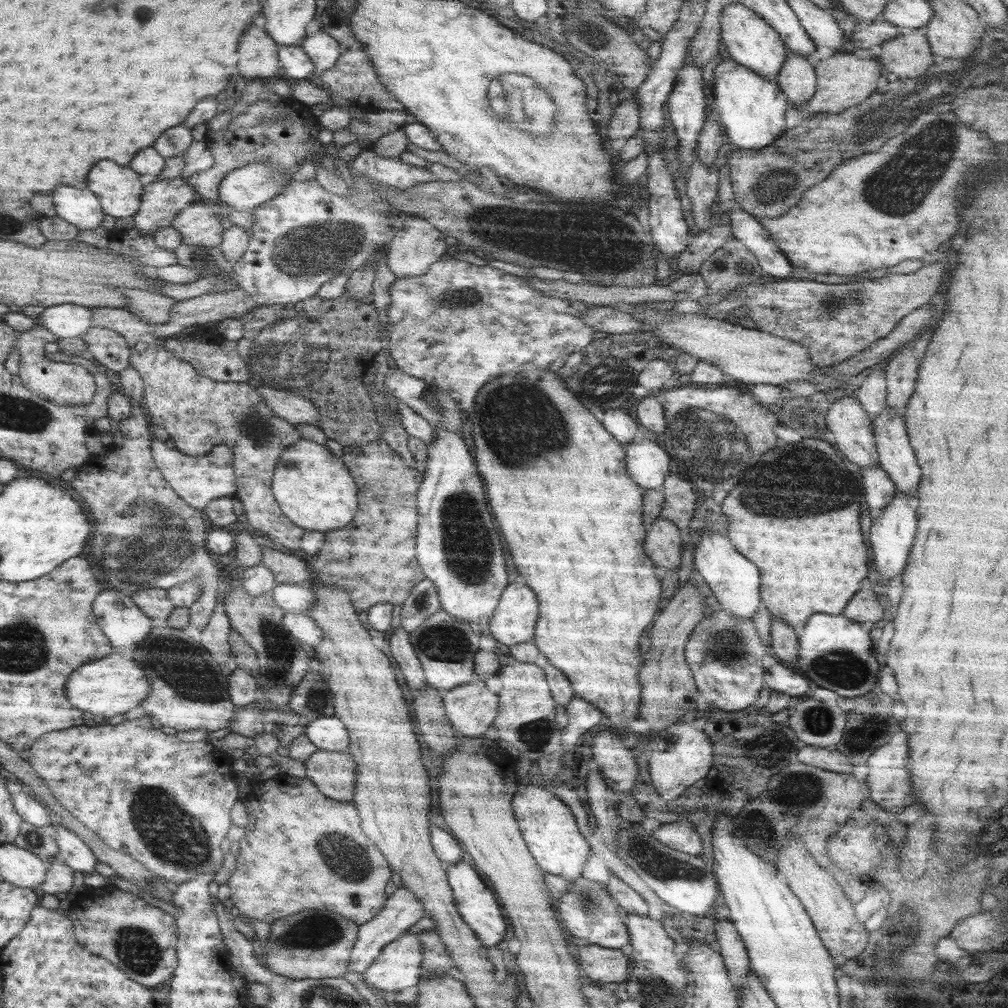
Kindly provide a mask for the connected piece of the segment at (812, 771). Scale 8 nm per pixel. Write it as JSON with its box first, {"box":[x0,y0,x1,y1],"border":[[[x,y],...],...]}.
{"box":[731,762,869,906],"border":[[[789,762],[777,774],[771,776],[771,782],[767,782],[765,792],[761,792],[757,798],[759,804],[755,806],[761,818],[755,818],[753,802],[747,802],[739,810],[739,814],[731,818],[731,824],[735,828],[733,836],[737,836],[749,852],[759,856],[773,868],[777,868],[777,860],[783,848],[787,848],[789,844],[799,844],[821,868],[829,872],[829,876],[837,880],[837,884],[843,888],[843,892],[855,906],[857,902],[861,902],[867,890],[865,886],[861,886],[859,878],[853,878],[851,872],[843,872],[831,860],[831,856],[827,854],[827,842],[843,828],[843,824],[847,824],[849,816],[853,816],[863,798],[869,798],[867,784],[857,782],[857,778],[853,776],[825,772],[821,768],[805,766],[799,762]]]}

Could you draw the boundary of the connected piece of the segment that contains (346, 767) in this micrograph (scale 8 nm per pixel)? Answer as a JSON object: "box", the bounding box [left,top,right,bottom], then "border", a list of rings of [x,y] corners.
{"box":[305,750,355,804],"border":[[[317,750],[305,760],[305,774],[329,800],[345,804],[353,802],[355,760],[349,752]]]}

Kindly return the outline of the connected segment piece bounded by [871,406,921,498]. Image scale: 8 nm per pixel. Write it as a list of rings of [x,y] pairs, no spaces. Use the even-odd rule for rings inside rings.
[[[885,406],[885,410],[879,412],[875,422],[871,422],[871,424],[873,424],[875,450],[877,450],[877,460],[879,460],[881,472],[887,474],[887,478],[891,480],[897,494],[903,494],[905,498],[915,498],[917,488],[919,488],[919,480],[921,480],[921,470],[915,462],[915,454],[913,454],[911,444],[909,444],[909,436],[907,436],[907,430],[905,430],[905,420],[897,414],[893,414]]]

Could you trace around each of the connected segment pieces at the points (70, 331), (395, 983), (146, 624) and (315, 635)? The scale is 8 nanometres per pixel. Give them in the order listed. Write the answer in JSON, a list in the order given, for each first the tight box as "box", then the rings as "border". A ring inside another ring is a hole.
[{"box":[37,304,93,340],"border":[[[59,304],[53,308],[45,308],[37,322],[41,322],[59,340],[81,338],[93,328],[91,310],[77,304]]]},{"box":[361,932,423,994],"border":[[[405,932],[383,948],[379,958],[375,958],[375,964],[371,964],[361,978],[369,988],[377,988],[383,994],[399,994],[421,982],[421,960],[423,946],[419,934]]]},{"box":[93,588,153,654],"border":[[[111,588],[93,600],[93,616],[117,654],[133,652],[153,630],[151,618],[145,616],[129,596]]]},{"box":[281,614,323,652],"border":[[[285,614],[281,624],[293,636],[293,640],[297,640],[309,652],[317,648],[323,638],[323,630],[309,614]]]}]

